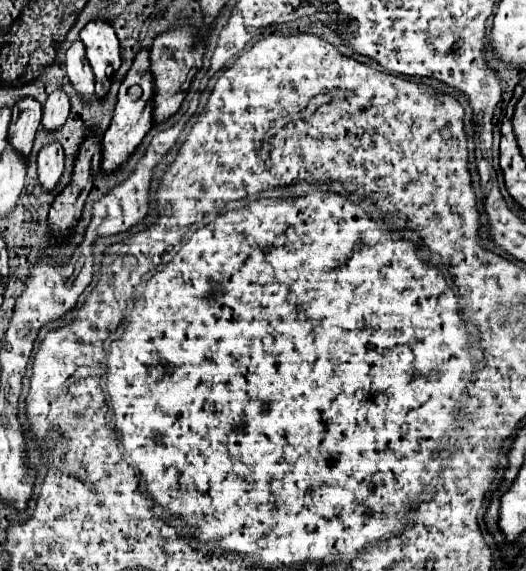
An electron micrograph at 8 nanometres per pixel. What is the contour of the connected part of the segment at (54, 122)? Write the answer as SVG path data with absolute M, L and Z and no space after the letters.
M55 89L51 93L51 97L47 97L45 105L43 105L43 121L41 125L47 129L47 131L53 131L57 129L59 125L63 125L63 121L67 119L69 115L69 97L63 89Z

